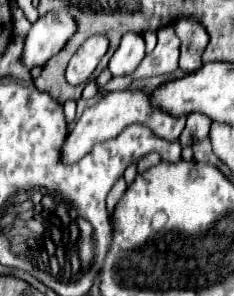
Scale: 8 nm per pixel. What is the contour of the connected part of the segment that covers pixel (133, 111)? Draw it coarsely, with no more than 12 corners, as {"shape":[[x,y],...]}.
{"shape":[[116,91],[72,125],[64,163],[140,123],[178,141],[184,121],[150,105],[146,93]]}

